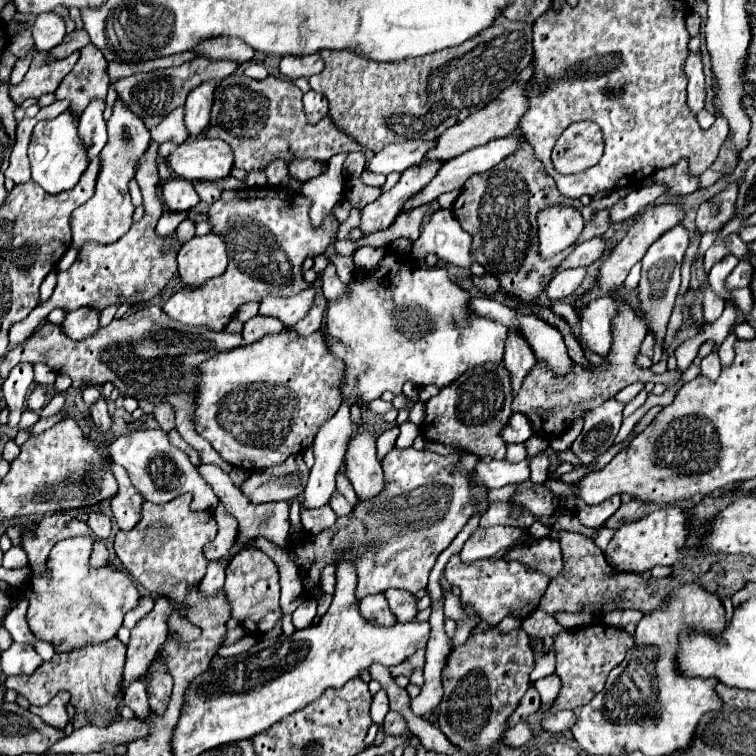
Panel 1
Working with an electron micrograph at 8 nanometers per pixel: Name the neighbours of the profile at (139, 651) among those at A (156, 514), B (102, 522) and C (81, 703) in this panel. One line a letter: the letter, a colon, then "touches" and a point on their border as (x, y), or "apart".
A: touches (167, 597)
B: apart
C: touches (123, 668)

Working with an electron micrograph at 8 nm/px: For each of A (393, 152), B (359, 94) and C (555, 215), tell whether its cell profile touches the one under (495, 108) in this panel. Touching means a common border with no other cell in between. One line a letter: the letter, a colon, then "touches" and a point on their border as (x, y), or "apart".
A: touches (427, 152)
B: touches (477, 110)
C: apart

